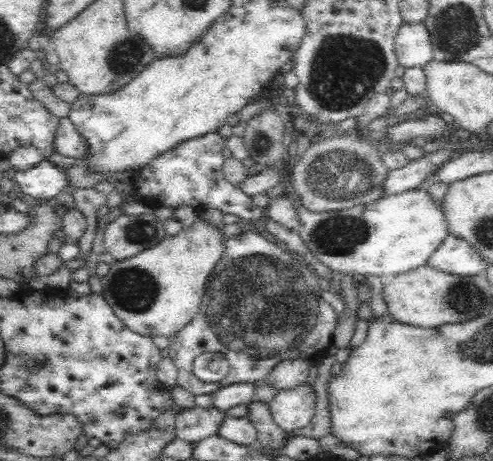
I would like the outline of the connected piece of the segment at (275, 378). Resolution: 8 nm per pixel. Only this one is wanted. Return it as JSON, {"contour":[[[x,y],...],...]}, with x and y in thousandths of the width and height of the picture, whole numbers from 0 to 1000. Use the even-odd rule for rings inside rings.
{"contour":[[[615,777],[568,783],[531,829],[556,839],[560,846],[594,844],[604,835],[627,829],[627,796],[631,785]]]}

